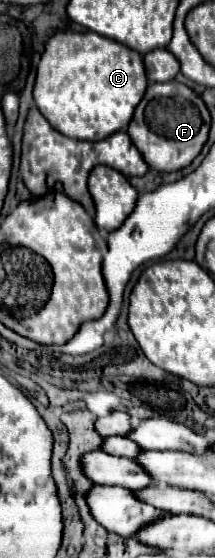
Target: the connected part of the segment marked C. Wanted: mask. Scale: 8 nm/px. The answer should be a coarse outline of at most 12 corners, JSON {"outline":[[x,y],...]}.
{"outline":[[92,31],[57,32],[33,98],[77,140],[127,128],[143,56]]}

